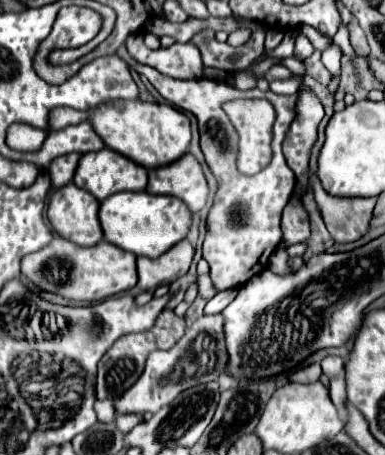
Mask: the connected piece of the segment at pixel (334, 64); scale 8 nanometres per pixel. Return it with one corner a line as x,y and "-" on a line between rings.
331,41
329,47
323,51
323,57
321,57
323,65
333,73
333,81
329,83
329,89
331,91
337,91
339,87
339,79
341,79
341,47

